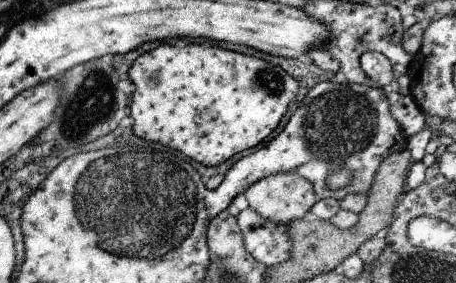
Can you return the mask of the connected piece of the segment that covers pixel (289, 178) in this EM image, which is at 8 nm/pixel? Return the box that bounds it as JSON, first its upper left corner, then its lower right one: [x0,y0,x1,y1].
[243,173,317,227]

